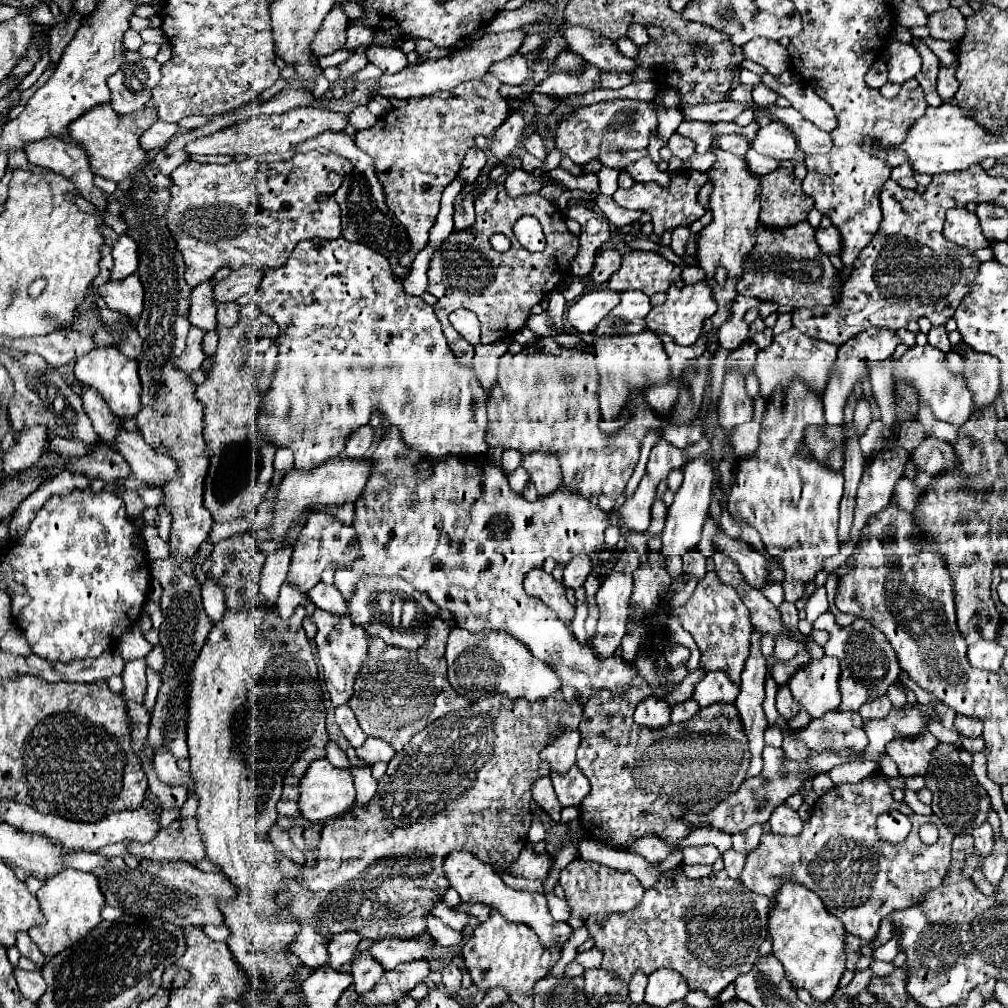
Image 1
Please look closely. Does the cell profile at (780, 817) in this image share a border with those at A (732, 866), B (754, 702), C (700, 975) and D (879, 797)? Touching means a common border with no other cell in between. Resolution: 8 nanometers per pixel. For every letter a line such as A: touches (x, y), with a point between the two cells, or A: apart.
A: apart
B: apart
C: apart
D: touches (788, 834)

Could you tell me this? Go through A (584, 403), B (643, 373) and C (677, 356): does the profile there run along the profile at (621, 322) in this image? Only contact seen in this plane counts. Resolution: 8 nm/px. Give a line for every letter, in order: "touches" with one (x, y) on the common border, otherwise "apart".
A: apart
B: touches (620, 333)
C: apart

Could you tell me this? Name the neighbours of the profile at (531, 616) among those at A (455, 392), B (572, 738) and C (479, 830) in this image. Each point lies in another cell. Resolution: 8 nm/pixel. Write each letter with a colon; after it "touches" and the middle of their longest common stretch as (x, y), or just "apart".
A: touches (405, 443)
B: apart
C: touches (568, 701)

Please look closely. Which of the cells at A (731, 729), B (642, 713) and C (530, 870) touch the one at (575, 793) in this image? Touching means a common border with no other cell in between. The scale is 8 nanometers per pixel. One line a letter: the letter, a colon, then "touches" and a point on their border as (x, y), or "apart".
A: touches (588, 782)
B: apart
C: apart

